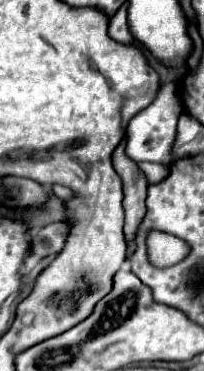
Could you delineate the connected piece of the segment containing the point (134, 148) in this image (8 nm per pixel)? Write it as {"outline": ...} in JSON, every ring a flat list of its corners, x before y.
{"outline":[[167,82,155,102,151,102,143,112,135,114,127,126,127,156,135,162,159,162,159,164,171,164,175,162,175,138,177,138,177,118,183,114,183,102,179,98,177,86,173,82]]}

